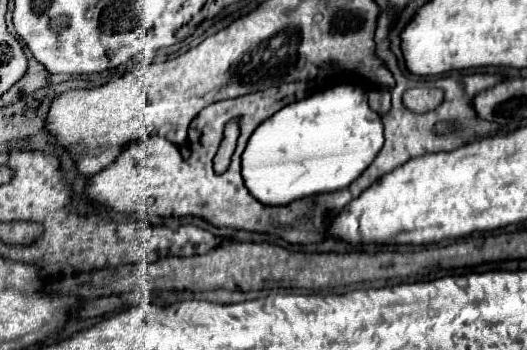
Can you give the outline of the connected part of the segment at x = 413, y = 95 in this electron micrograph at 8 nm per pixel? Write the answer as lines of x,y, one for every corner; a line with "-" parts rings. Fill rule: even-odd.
413,88
413,90
407,90
407,92
403,94
403,104
405,104
405,108
409,108
411,112
425,114
425,112
435,110
435,108
443,102
443,98
445,98
443,90

